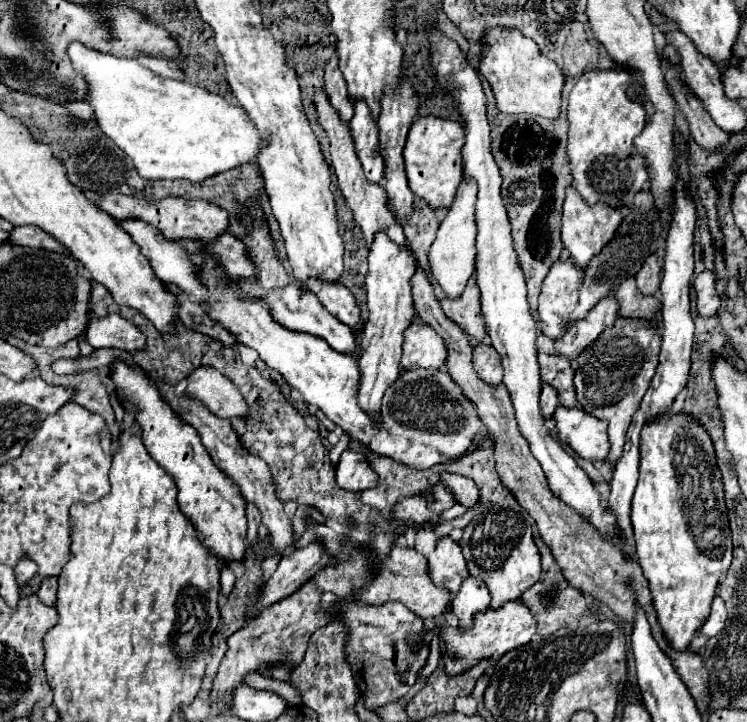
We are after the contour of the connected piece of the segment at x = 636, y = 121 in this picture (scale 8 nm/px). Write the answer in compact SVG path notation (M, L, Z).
M622 68L612 70L590 70L580 76L576 86L570 92L568 98L568 166L572 176L572 186L580 192L586 204L606 204L610 208L626 208L634 202L634 194L644 190L648 186L648 174L644 168L644 160L636 154L632 140L642 132L646 124L644 108L638 102L632 102L626 96L626 90L634 84L634 76Z

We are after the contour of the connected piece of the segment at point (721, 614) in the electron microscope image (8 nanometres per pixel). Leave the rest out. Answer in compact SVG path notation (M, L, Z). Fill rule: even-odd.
M716 596L714 598L714 602L712 602L712 612L710 612L710 616L708 616L708 620L704 622L704 626L700 628L700 634L704 634L704 636L716 636L716 634L720 634L722 632L722 628L726 626L726 608L724 608L724 602L722 602L722 598L720 596Z

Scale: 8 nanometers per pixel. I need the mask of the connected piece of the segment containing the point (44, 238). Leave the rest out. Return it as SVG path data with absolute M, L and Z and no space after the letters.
M16 226L10 232L8 240L12 244L18 244L18 246L44 248L48 252L58 252L58 254L64 254L64 256L72 256L66 246L62 246L58 240L54 240L54 236L50 236L48 232L44 232L44 230L36 228L36 226Z

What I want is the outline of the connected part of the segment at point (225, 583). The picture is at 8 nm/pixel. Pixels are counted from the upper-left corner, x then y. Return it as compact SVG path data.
M220 564L220 586L222 586L222 592L224 592L226 596L230 594L234 582L236 582L236 576L234 576L234 572L230 570L230 566L228 566L228 564Z

